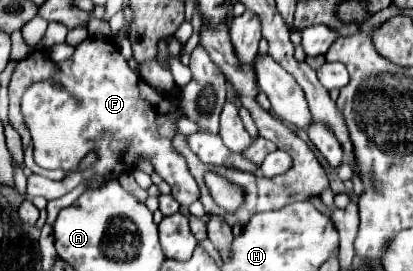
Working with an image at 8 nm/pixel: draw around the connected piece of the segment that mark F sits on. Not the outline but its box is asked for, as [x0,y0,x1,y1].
[22,37,200,205]

